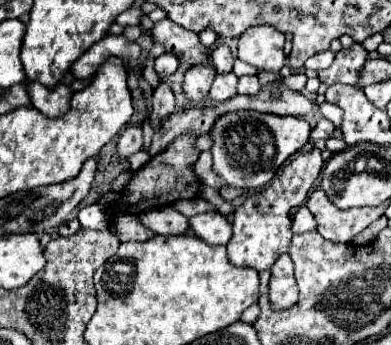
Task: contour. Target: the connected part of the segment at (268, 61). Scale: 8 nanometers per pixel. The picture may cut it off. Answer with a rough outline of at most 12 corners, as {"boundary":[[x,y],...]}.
{"boundary":[[255,26],[237,58],[265,72],[285,64],[283,32]]}

